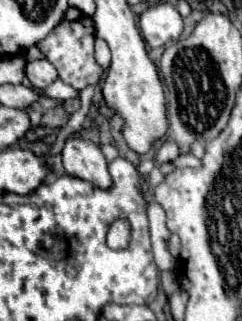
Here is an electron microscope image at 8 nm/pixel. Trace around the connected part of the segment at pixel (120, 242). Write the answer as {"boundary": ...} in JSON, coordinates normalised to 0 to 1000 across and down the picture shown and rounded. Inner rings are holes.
{"boundary":[[[479,682],[455,707],[446,707],[446,732],[438,732],[438,757],[455,776],[521,776],[545,738],[545,713],[529,682]]]}

